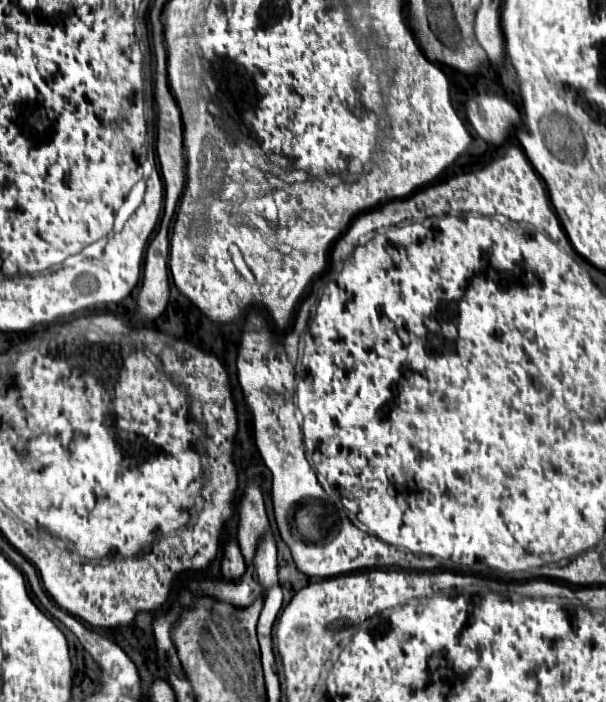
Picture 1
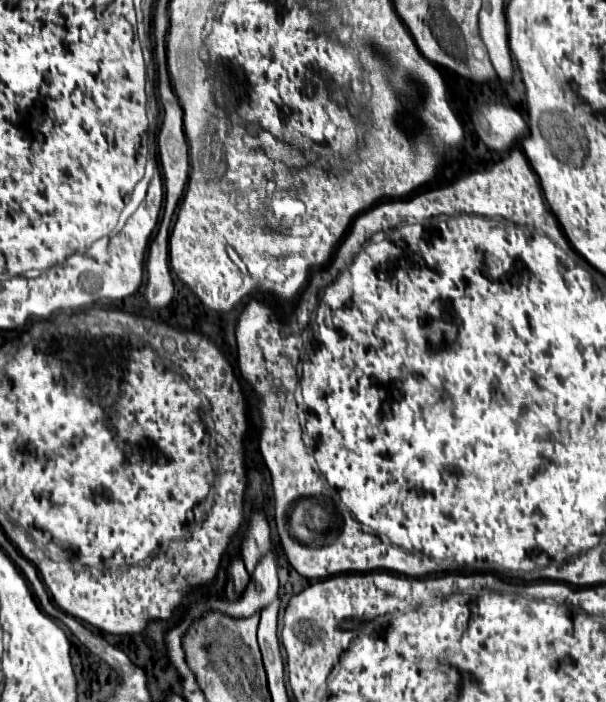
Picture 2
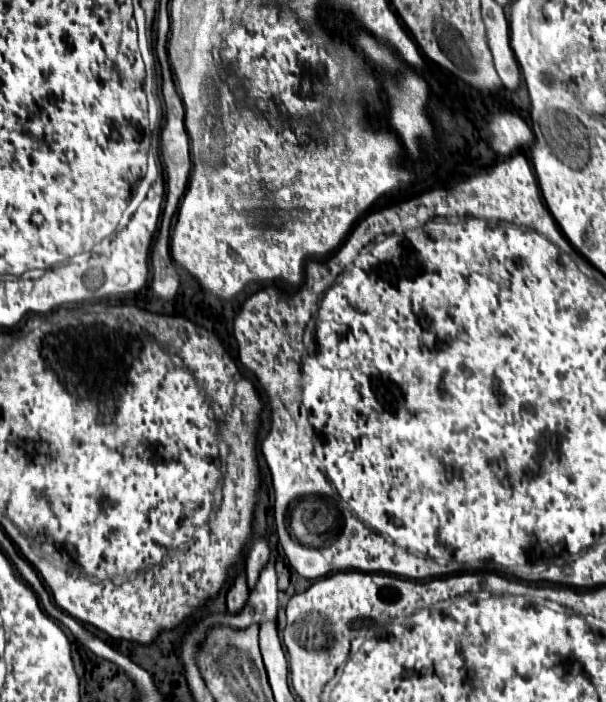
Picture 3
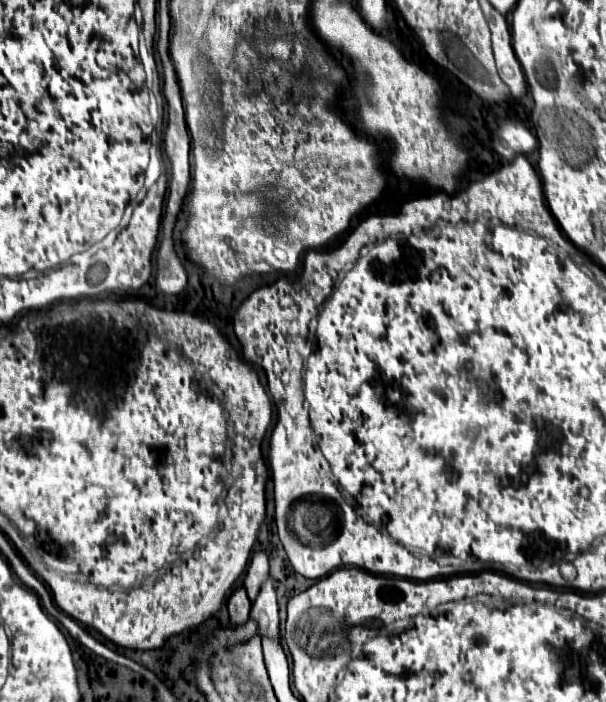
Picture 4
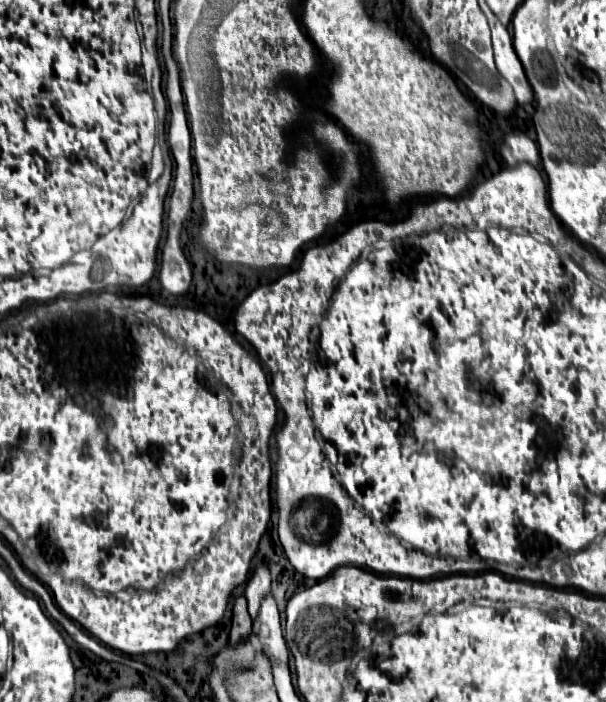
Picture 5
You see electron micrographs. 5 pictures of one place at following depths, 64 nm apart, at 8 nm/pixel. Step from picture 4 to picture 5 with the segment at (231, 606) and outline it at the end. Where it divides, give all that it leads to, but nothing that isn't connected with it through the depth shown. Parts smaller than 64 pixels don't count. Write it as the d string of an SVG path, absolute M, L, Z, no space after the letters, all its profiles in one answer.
M238 596L234 600L232 606L232 630L230 630L230 640L238 642L244 636L250 634L250 626L252 626L252 618L248 614L248 604L244 600L244 596Z

